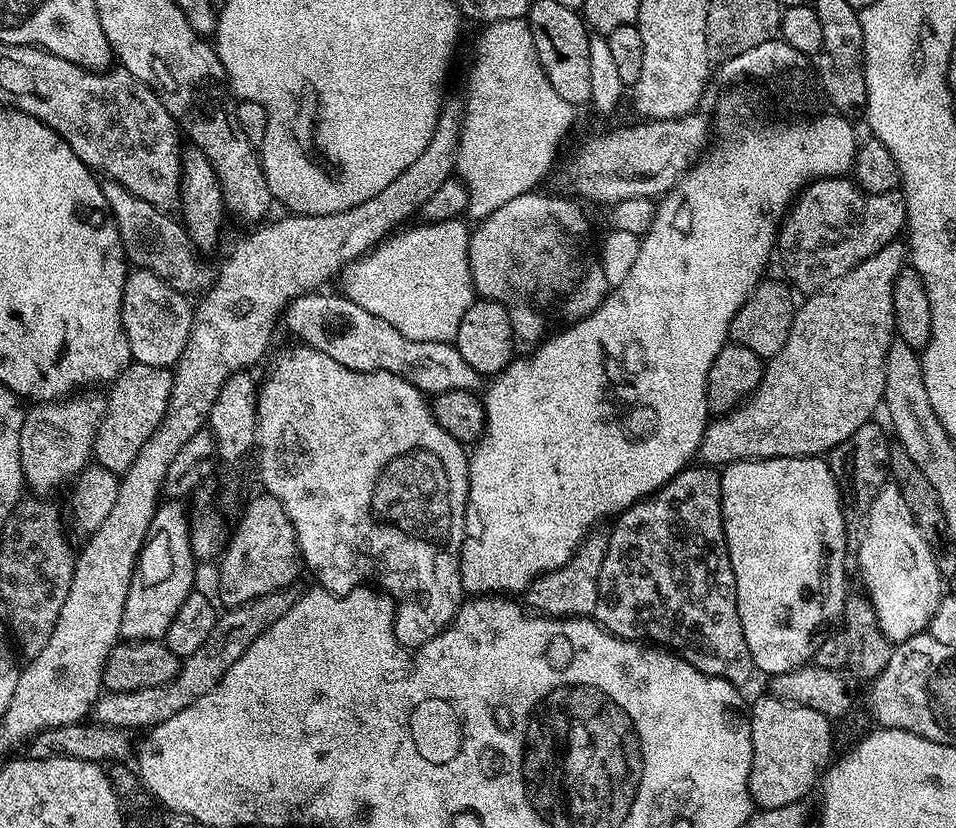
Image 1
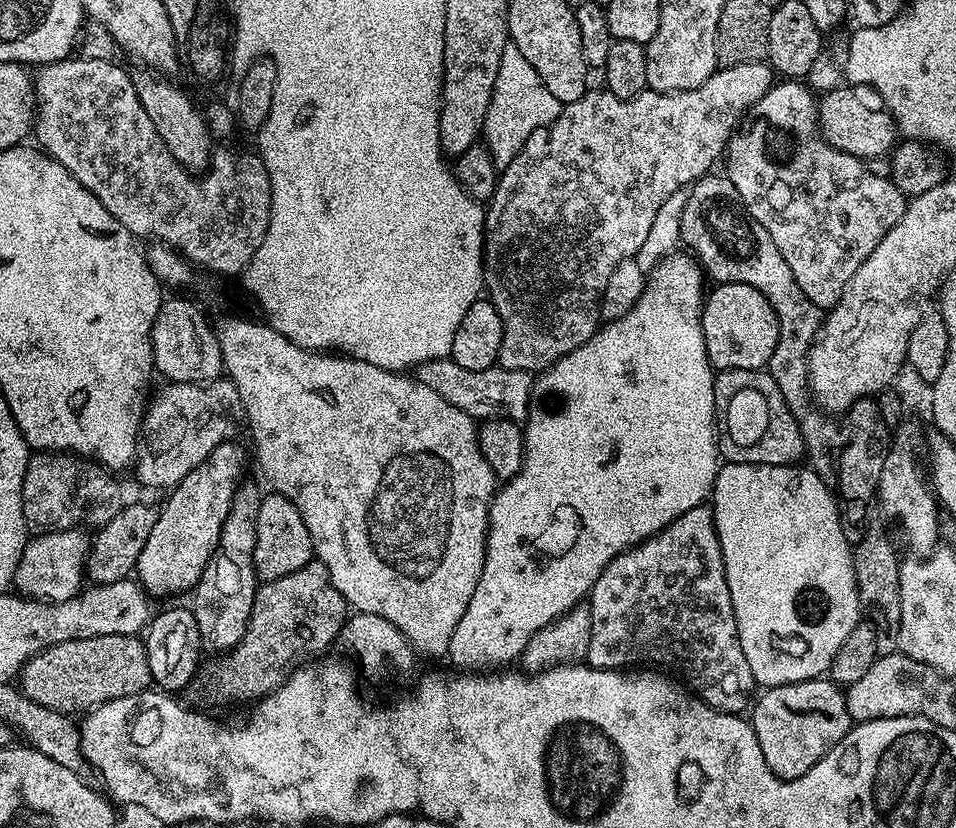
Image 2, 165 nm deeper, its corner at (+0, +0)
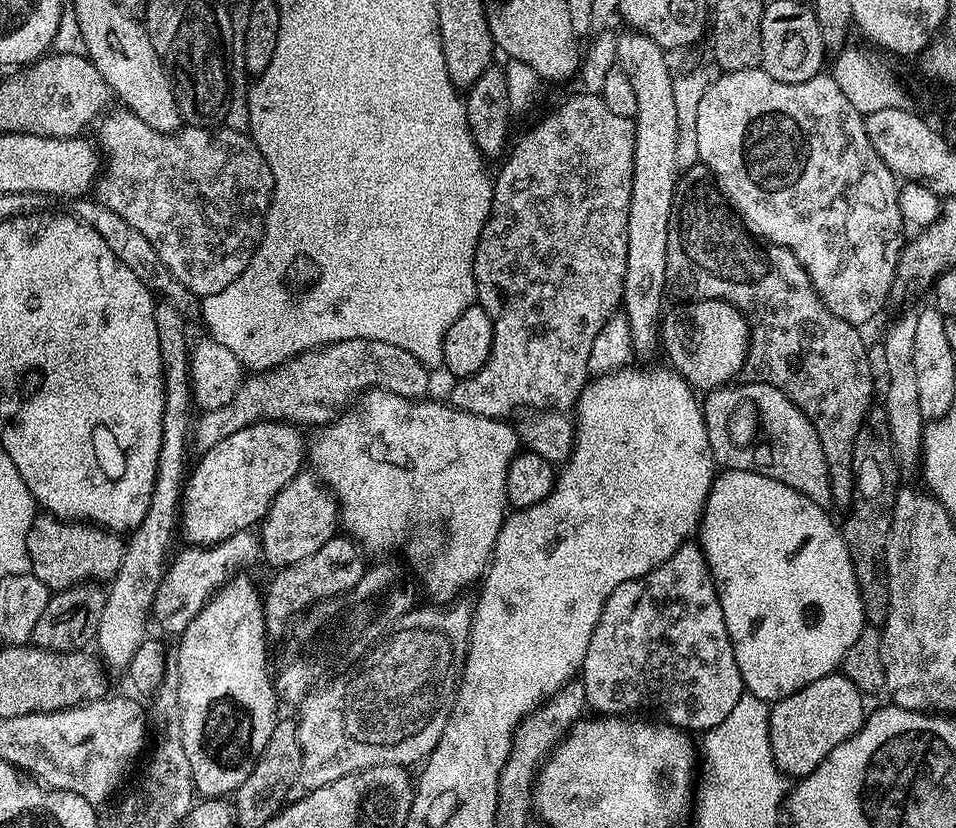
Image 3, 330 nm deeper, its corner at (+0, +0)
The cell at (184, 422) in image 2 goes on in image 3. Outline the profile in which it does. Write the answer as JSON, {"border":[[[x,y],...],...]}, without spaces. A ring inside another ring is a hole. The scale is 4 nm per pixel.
{"border":[[[350,338],[326,344],[323,348],[294,356],[276,368],[245,378],[240,383],[238,394],[222,406],[222,410],[205,412],[195,421],[194,448],[200,454],[209,452],[222,442],[222,438],[230,438],[230,434],[238,434],[238,430],[263,420],[278,420],[297,426],[330,424],[353,401],[373,390],[418,400],[429,395],[428,376],[429,369],[418,362],[414,354],[402,350],[402,346],[390,346],[390,342]]]}

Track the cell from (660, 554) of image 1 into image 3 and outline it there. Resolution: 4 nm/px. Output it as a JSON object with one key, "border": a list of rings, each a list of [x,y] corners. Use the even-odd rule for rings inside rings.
{"border":[[[699,543],[682,545],[662,566],[642,578],[622,582],[606,598],[598,626],[590,634],[590,646],[586,646],[582,683],[588,708],[596,714],[636,714],[639,708],[661,712],[672,727],[689,734],[709,732],[729,717],[730,710],[738,706],[738,698],[746,695],[746,689],[722,618],[716,584]]]}

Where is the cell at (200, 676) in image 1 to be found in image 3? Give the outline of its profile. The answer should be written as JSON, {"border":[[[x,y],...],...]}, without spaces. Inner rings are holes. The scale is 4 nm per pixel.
{"border":[[[337,534],[322,546],[310,558],[302,558],[302,562],[294,562],[290,566],[279,569],[276,577],[268,584],[268,592],[263,593],[264,622],[269,633],[276,634],[280,624],[291,621],[308,611],[314,604],[321,600],[330,600],[333,596],[340,596],[348,592],[364,576],[366,563],[364,564],[365,553],[361,545],[344,534]]]}

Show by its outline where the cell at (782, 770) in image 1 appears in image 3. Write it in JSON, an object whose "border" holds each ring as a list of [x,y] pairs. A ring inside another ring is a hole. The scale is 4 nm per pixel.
{"border":[[[833,674],[818,678],[818,682],[810,682],[810,686],[775,701],[768,714],[768,729],[774,762],[781,772],[789,778],[809,776],[834,746],[856,735],[864,725],[864,700],[850,678]]]}

